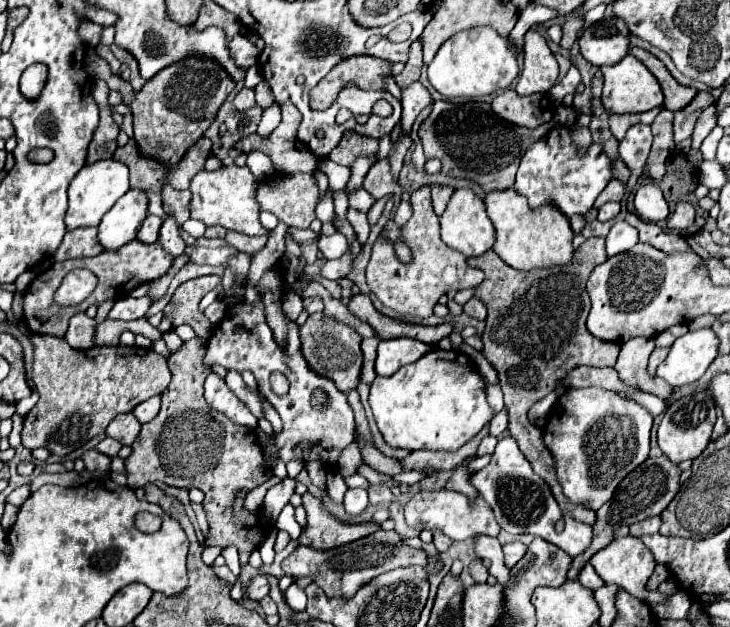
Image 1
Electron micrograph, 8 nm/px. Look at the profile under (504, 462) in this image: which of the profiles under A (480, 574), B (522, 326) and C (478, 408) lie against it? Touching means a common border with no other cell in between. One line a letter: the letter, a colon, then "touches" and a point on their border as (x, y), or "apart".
A: apart
B: touches (535, 472)
C: apart

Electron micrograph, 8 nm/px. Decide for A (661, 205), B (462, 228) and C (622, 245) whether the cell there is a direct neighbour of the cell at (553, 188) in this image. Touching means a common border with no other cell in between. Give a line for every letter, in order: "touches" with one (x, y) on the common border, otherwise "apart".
A: apart
B: apart
C: apart

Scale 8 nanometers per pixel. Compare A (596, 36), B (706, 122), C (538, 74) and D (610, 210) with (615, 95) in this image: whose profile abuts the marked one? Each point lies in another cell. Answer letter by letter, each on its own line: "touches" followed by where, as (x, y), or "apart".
A: touches (619, 60)
B: apart
C: apart
D: apart

